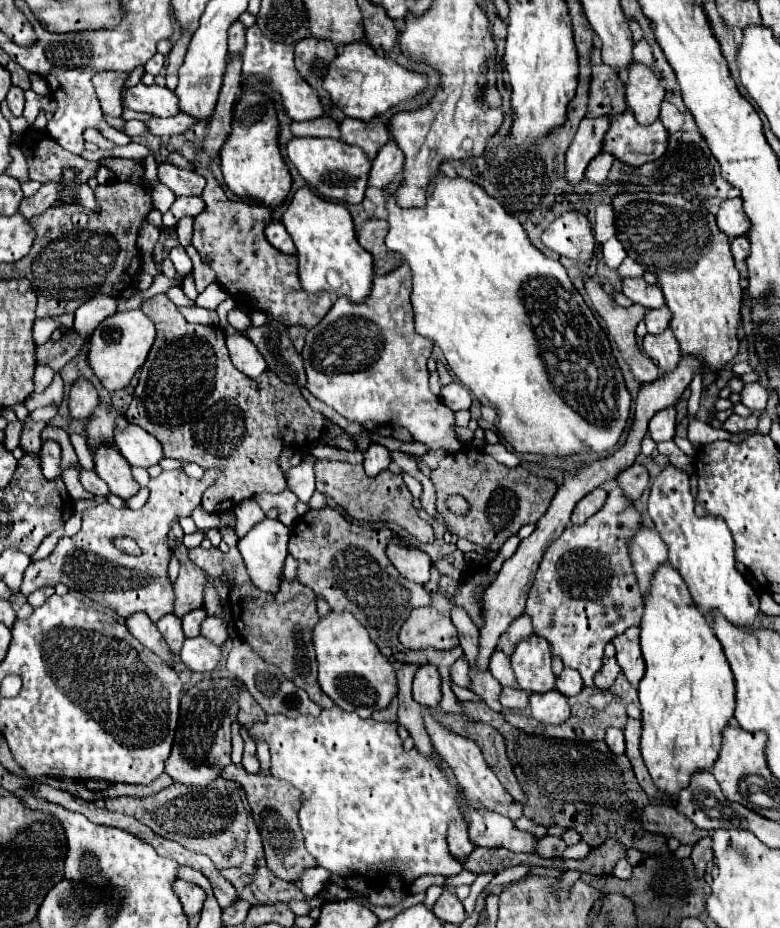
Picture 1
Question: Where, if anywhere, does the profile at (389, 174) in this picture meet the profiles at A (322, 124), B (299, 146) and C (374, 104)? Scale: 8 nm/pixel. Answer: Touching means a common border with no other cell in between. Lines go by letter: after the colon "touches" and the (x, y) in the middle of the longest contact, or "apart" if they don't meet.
A: apart
B: touches (368, 173)
C: apart

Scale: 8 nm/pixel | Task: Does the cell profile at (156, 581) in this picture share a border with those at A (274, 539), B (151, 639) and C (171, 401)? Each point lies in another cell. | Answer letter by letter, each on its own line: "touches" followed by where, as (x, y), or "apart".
A: apart
B: touches (145, 614)
C: touches (219, 477)

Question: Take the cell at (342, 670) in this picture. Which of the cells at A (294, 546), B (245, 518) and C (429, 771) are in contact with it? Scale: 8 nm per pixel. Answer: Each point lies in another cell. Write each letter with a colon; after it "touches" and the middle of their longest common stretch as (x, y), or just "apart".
A: touches (360, 623)
B: apart
C: touches (351, 712)

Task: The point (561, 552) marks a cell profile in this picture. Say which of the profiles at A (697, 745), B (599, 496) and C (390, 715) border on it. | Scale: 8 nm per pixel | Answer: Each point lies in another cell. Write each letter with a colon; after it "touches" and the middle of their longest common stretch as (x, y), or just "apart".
A: touches (642, 612)
B: touches (593, 514)
C: apart

